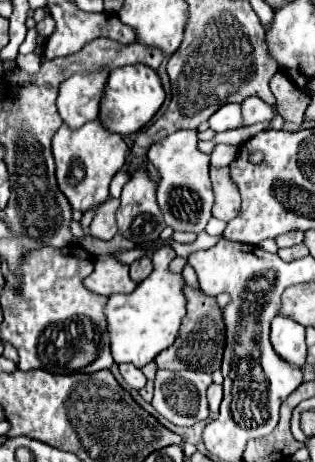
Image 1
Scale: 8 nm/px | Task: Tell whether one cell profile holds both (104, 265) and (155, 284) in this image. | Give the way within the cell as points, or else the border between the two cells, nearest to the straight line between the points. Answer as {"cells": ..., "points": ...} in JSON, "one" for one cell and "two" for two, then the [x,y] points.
{"cells":"two","points":[[108,297],[118,293],[130,294],[137,287],[137,283]]}

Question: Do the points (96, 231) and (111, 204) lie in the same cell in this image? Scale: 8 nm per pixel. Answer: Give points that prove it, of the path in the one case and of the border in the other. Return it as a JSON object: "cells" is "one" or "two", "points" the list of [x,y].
{"cells":"one","points":[[100,216]]}

